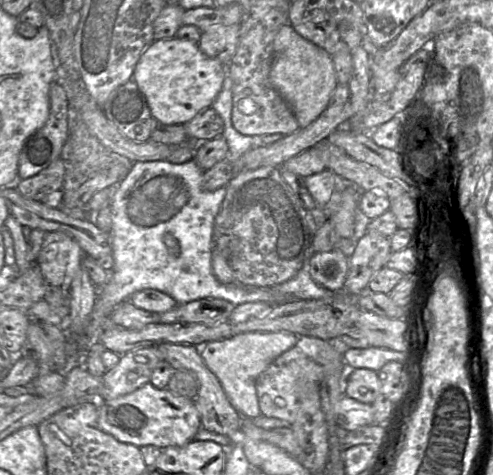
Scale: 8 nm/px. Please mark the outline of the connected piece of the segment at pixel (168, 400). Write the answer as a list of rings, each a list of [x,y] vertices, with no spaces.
[[[147,383],[135,392],[104,402],[93,402],[99,411],[101,428],[117,440],[138,447],[146,445],[161,449],[184,446],[194,440],[202,428],[195,399],[177,396],[167,388],[158,389]]]

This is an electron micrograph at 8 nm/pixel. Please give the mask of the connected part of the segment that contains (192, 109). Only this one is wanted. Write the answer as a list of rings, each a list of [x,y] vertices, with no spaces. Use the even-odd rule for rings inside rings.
[[[177,37],[155,40],[141,55],[133,80],[144,94],[152,117],[166,125],[185,124],[210,107],[220,92],[227,66],[206,56],[198,43]]]

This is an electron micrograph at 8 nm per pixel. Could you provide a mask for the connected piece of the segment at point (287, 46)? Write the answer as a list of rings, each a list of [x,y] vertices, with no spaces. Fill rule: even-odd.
[[[290,24],[283,25],[278,30],[273,50],[270,82],[292,109],[299,127],[305,128],[327,108],[338,84],[332,56],[325,49],[298,34]]]

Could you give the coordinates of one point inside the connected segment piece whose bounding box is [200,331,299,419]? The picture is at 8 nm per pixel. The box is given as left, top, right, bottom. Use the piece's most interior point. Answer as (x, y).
(237, 362)

